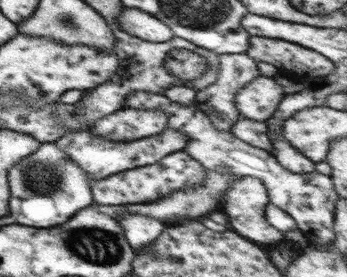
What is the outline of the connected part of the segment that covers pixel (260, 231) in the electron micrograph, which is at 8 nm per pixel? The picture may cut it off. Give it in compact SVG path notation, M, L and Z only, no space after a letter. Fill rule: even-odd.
M254 176L239 177L222 198L227 222L232 230L258 244L274 244L285 239L285 233L275 229L265 217L269 203L264 183Z

